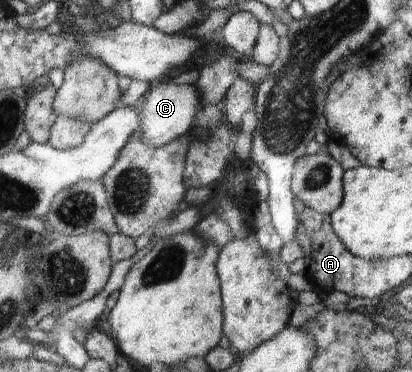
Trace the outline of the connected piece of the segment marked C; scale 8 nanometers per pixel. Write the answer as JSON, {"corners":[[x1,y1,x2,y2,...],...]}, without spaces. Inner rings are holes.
{"corners":[[171,81,157,84,155,88,148,88,149,92,145,96,145,104,139,106,141,112,141,139,151,148,163,147,171,143,171,140,181,138,193,128,193,122,201,110,201,100,197,94,196,86,187,84,173,84]]}

